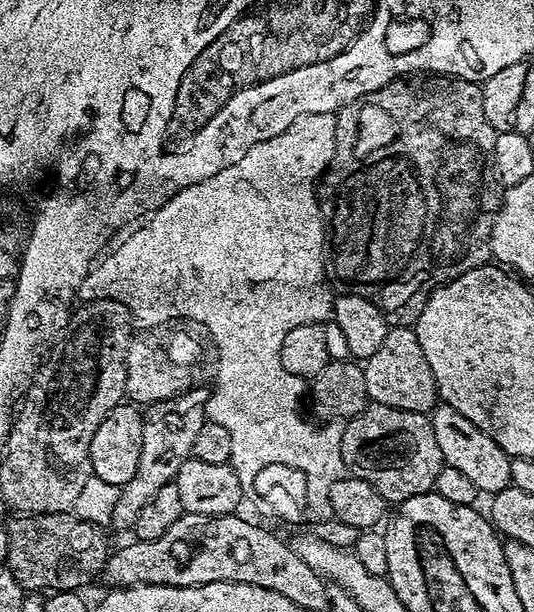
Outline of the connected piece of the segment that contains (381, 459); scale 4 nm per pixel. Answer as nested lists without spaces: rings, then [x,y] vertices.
[[[367,404],[364,411],[345,422],[340,439],[340,455],[346,464],[346,473],[351,477],[364,479],[364,483],[372,483],[376,491],[388,503],[401,503],[416,495],[431,492],[436,483],[436,475],[440,475],[444,464],[440,455],[440,447],[436,444],[436,434],[432,431],[432,423],[425,413],[416,411],[400,411],[400,407]]]

